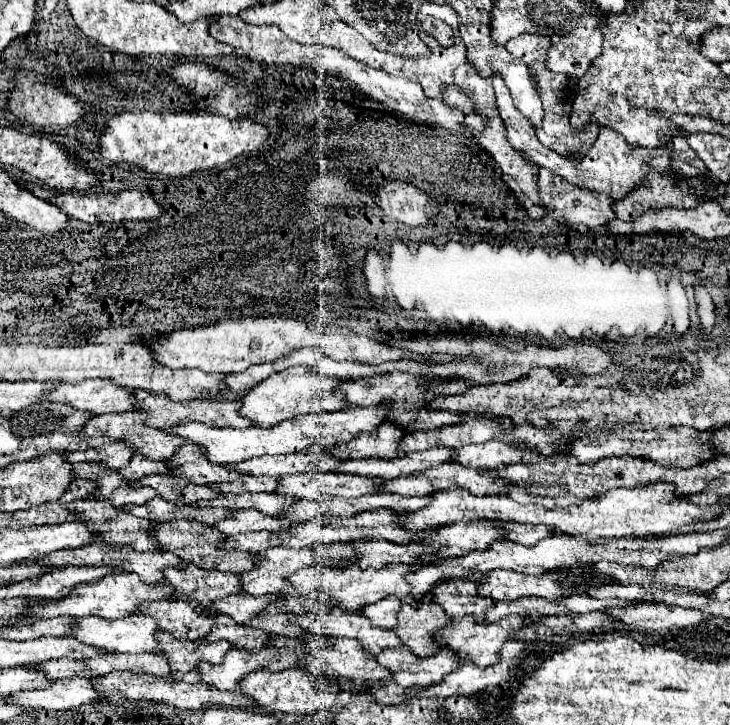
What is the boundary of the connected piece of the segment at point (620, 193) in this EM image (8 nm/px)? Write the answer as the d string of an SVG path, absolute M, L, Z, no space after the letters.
M494 77L492 81L494 81L496 99L498 99L498 111L500 111L500 117L504 119L504 125L508 131L508 141L512 143L512 147L526 153L526 157L530 157L532 163L538 163L540 167L546 167L546 169L558 173L566 181L592 189L592 191L598 191L598 193L606 193L614 199L624 199L636 187L636 183L644 181L650 175L652 167L662 173L676 173L670 169L670 159L668 159L666 149L644 149L644 147L636 147L636 145L626 145L626 139L622 135L614 133L612 129L602 129L598 133L594 145L586 151L586 157L582 157L582 161L578 161L578 163L570 161L570 157L562 157L562 155L542 147L530 121L526 121L526 117L522 117L520 111L514 107L504 81L500 77Z

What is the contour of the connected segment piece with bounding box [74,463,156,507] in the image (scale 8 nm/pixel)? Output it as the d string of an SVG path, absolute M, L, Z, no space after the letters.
M74 463L74 477L94 479L100 487L94 497L110 499L112 505L142 505L150 501L156 493L150 487L132 487L116 469L108 469L102 463Z

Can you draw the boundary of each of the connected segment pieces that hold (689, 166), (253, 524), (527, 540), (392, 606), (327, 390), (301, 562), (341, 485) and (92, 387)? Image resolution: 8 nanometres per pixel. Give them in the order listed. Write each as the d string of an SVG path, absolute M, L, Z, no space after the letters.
M680 135L674 137L674 149L670 151L670 157L674 157L674 169L678 169L678 173L686 173L686 177L698 177L702 173L708 173L706 165Z
M244 509L244 511L236 511L228 519L222 519L216 527L224 535L230 537L230 535L236 535L242 531L262 531L262 529L278 533L278 529L290 529L290 525L296 525L296 523L290 519L284 519L284 517L264 515L256 509Z
M502 523L502 527L508 531L506 539L510 541L516 541L516 543L522 543L522 545L536 545L540 539L548 537L548 535L554 535L554 529L552 527L534 527L534 525L520 525L520 523Z
M388 597L388 599L382 599L374 605L368 605L362 613L366 613L374 625L394 629L396 621L398 621L398 609L400 609L400 599Z
M290 367L270 375L266 381L258 383L250 393L246 393L242 397L240 413L252 419L258 427L272 427L284 419L294 419L296 415L350 407L346 401L342 401L342 397L338 397L338 393L334 393L334 385L342 385L342 381L338 381L338 377L318 377L318 373L310 373L306 367Z
M272 547L258 555L256 569L250 573L242 573L244 591L248 595L264 595L264 593L284 593L286 577L302 567L316 565L318 555L312 547L304 549L282 549Z
M300 473L280 477L276 493L294 495L298 499L330 499L330 497L358 497L378 493L386 481L382 477L358 477L352 473Z
M90 379L78 385L62 383L56 387L56 393L48 395L50 401L66 401L78 409L88 409L96 415L134 411L134 401L130 401L130 389L114 385L112 381Z

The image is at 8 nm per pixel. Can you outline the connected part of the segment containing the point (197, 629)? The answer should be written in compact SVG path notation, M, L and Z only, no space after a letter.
M174 599L150 601L146 605L140 605L138 611L154 617L158 621L158 627L170 631L176 639L190 639L190 641L206 637L206 633L210 633L216 621L216 617L198 611L196 601L174 601Z

